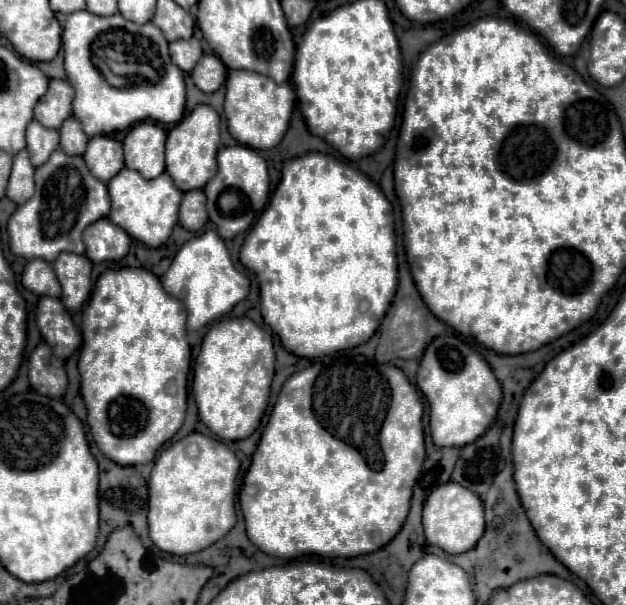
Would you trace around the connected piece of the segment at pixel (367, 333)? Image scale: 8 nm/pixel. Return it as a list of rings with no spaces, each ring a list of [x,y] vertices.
[[[307,153],[289,159],[267,209],[243,241],[239,261],[255,273],[263,321],[279,335],[287,351],[299,357],[321,357],[357,347],[377,331],[397,289],[389,201],[358,169],[331,155]]]

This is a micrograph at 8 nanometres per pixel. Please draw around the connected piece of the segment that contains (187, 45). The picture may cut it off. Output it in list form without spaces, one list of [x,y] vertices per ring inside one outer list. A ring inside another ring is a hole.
[[[191,37],[191,39],[179,39],[179,41],[169,43],[169,55],[173,57],[173,63],[181,71],[189,73],[195,67],[195,63],[201,59],[203,53],[201,53],[199,41],[195,37]]]

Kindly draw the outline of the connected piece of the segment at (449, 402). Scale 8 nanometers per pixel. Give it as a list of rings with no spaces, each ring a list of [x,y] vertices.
[[[455,335],[435,337],[419,363],[417,387],[429,401],[431,437],[437,447],[463,447],[481,437],[497,415],[501,385],[479,353]]]

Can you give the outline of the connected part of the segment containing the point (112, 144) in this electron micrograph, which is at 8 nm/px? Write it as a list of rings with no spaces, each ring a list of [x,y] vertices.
[[[93,137],[89,139],[89,149],[83,159],[89,165],[89,171],[107,183],[123,169],[123,147],[111,137]]]

